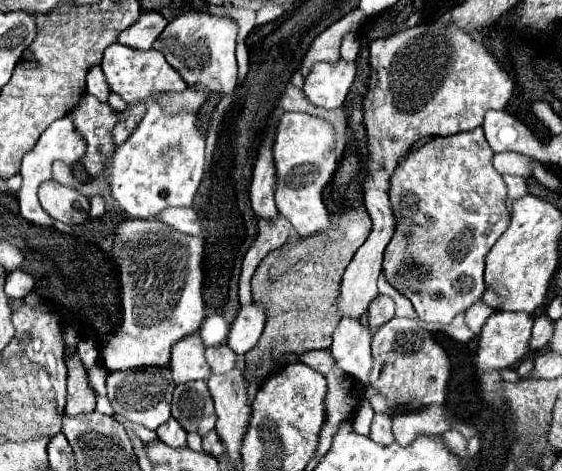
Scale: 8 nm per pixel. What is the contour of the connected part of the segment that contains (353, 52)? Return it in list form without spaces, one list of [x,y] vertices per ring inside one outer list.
[[[354,32],[346,34],[342,40],[342,58],[348,62],[354,62],[358,56],[358,50],[360,50],[360,42],[358,42],[356,34]]]

